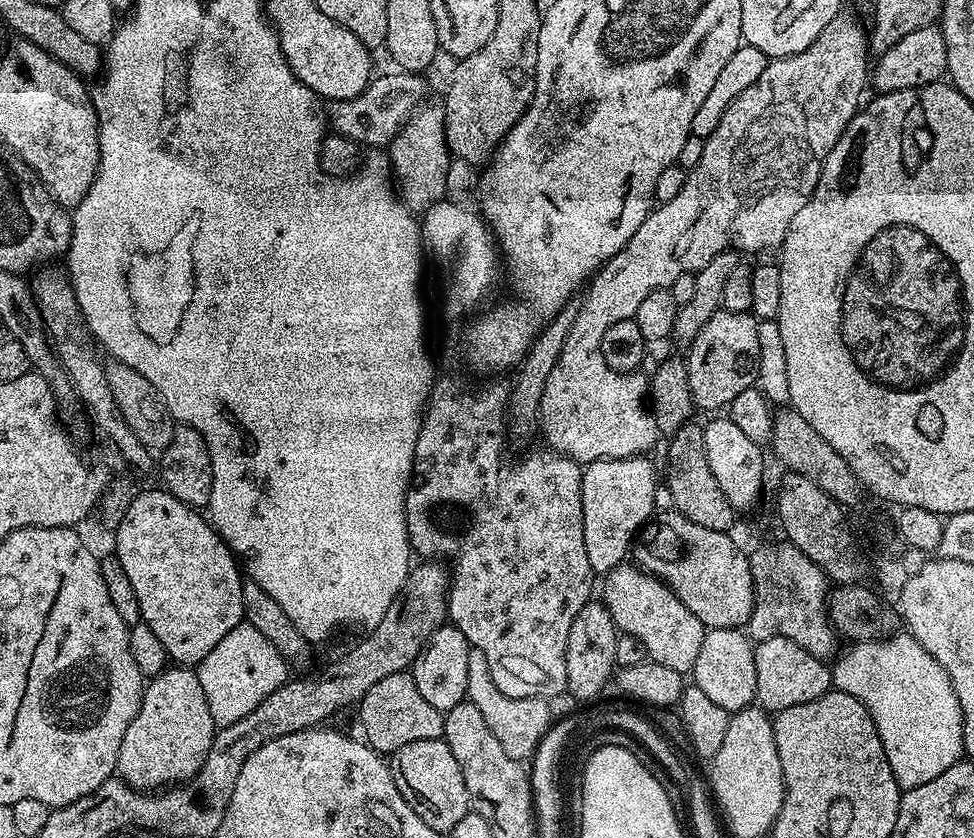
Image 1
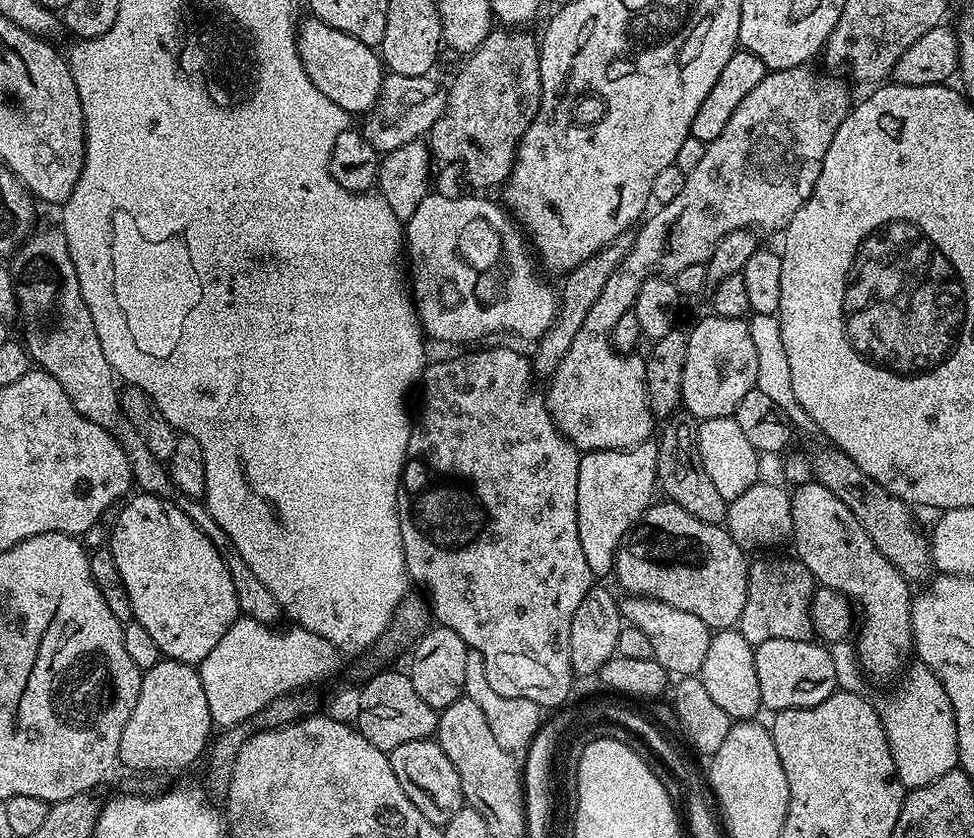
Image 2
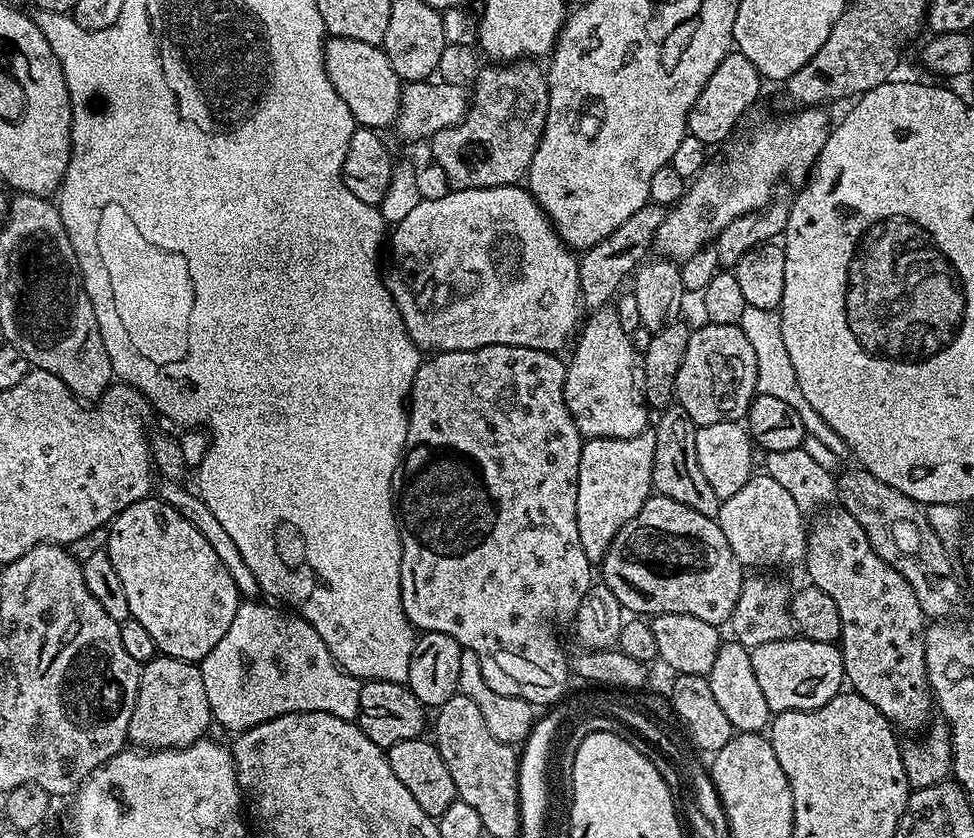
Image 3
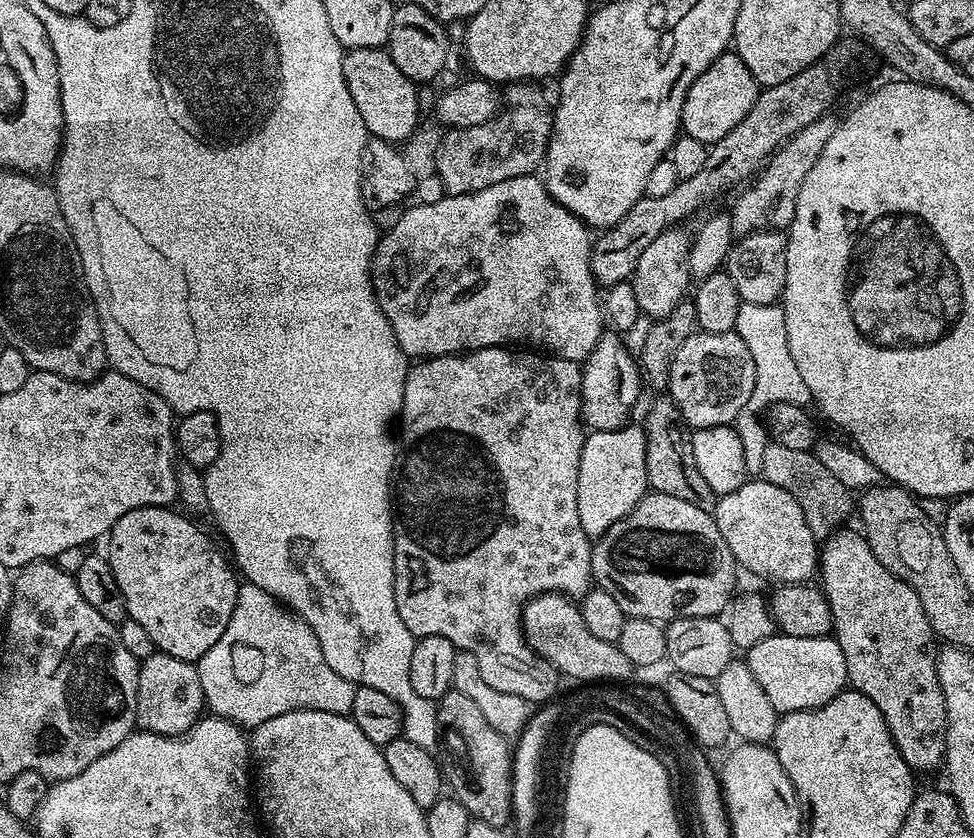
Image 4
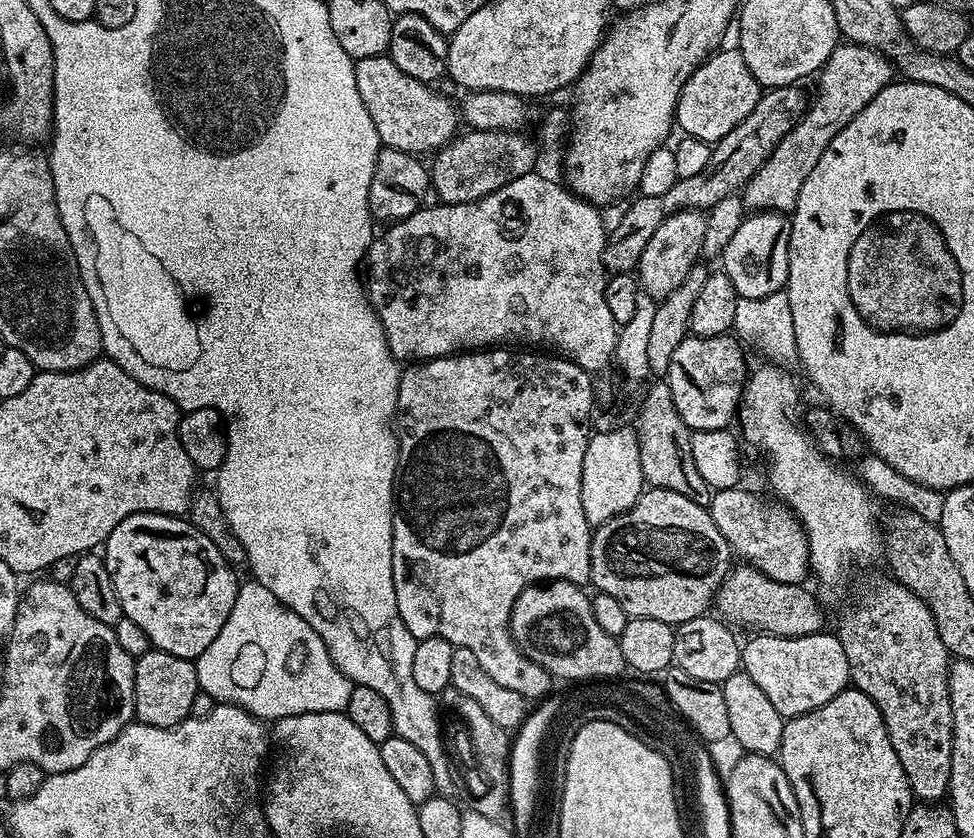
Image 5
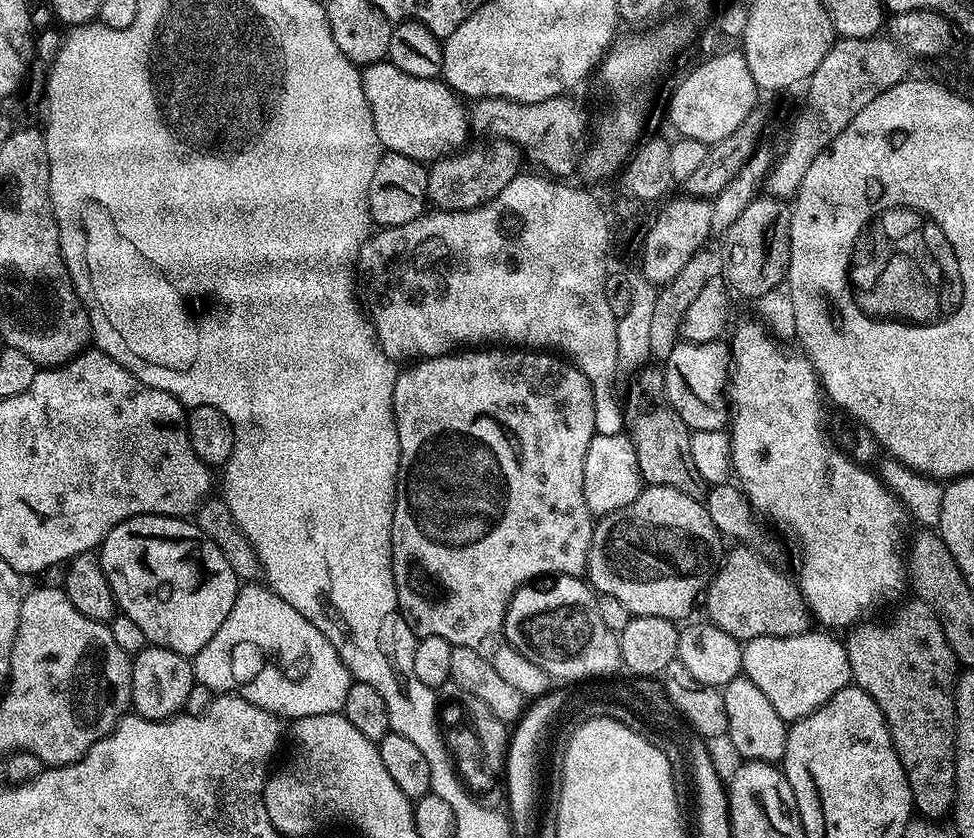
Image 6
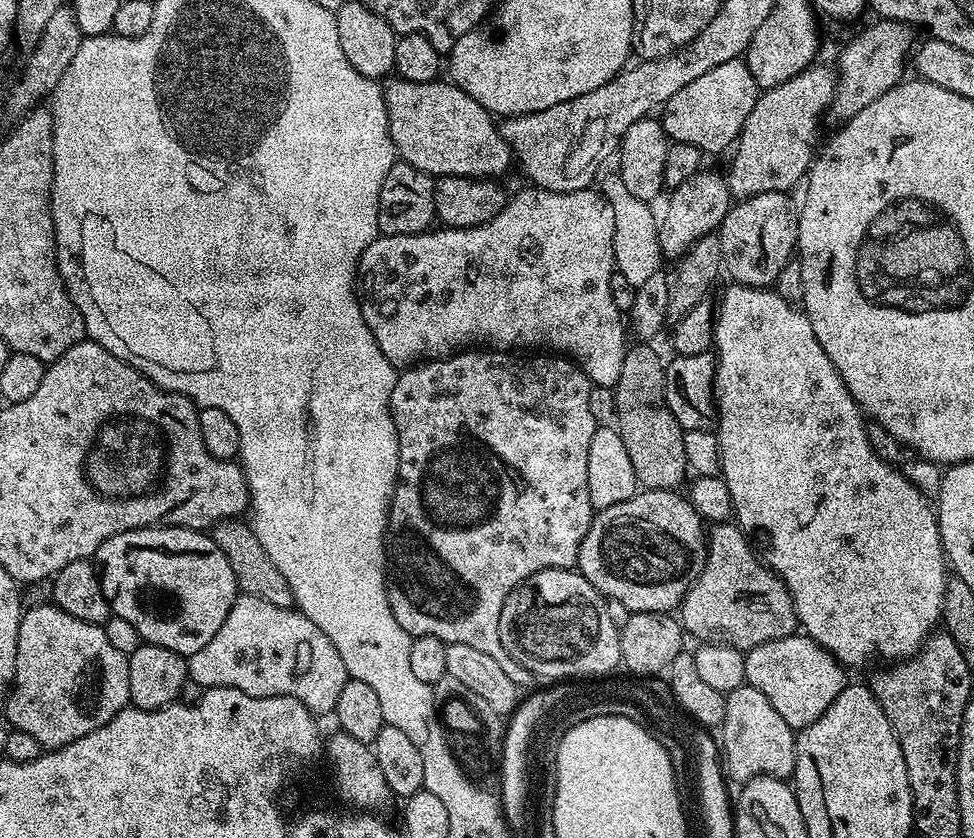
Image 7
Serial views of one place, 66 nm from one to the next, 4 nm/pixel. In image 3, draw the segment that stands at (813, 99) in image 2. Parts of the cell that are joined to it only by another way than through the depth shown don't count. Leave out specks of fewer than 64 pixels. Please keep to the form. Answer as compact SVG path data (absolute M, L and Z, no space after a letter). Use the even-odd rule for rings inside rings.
M820 106L792 111L796 112L777 120L758 121L753 128L741 131L723 145L724 156L709 159L704 169L685 187L684 197L667 209L662 226L658 226L654 248L660 251L657 253L661 257L682 262L698 250L709 247L734 218L765 208L783 176L789 176L796 186L809 179L822 146L826 146L830 123L824 113L827 111Z

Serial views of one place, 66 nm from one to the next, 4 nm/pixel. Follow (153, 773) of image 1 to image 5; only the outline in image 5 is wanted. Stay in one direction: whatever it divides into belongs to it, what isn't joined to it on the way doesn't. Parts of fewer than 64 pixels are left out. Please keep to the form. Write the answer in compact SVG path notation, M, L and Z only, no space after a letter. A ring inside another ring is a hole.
M150 650L135 657L134 702L136 703L135 719L142 724L173 728L193 715L192 707L200 692L200 683L196 677L196 665L186 658L166 654L159 650Z

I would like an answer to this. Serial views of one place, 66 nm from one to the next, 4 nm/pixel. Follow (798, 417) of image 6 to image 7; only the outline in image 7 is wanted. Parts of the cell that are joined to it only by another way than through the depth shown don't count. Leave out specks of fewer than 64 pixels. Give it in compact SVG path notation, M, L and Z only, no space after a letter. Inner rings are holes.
M735 282L729 285L720 304L718 300L718 307L714 312L712 339L716 361L714 431L720 447L719 475L723 477L726 490L732 499L731 515L735 523L754 541L764 563L780 577L784 587L792 595L796 618L803 635L821 644L826 651L832 653L835 660L845 666L851 666L864 664L875 656L884 660L880 662L899 662L913 656L924 643L924 639L932 635L941 623L944 615L944 595L950 579L950 565L944 555L936 509L930 503L929 497L927 500L924 497L927 495L917 485L912 484L899 467L878 458L872 448L869 429L864 429L866 417L854 397L848 393L848 387L842 382L830 358L826 358L826 350L822 350L818 338L814 338L814 328L810 326L808 315L771 287L751 288Z

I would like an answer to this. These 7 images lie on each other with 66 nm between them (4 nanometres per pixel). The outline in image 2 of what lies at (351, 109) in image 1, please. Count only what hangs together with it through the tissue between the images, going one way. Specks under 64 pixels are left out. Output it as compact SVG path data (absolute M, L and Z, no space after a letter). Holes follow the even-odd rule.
M388 74L384 77L384 85L380 87L380 98L376 101L371 112L363 117L364 125L358 130L374 146L378 154L398 150L406 143L419 141L427 137L429 130L444 116L448 109L448 93L431 75L397 76Z

